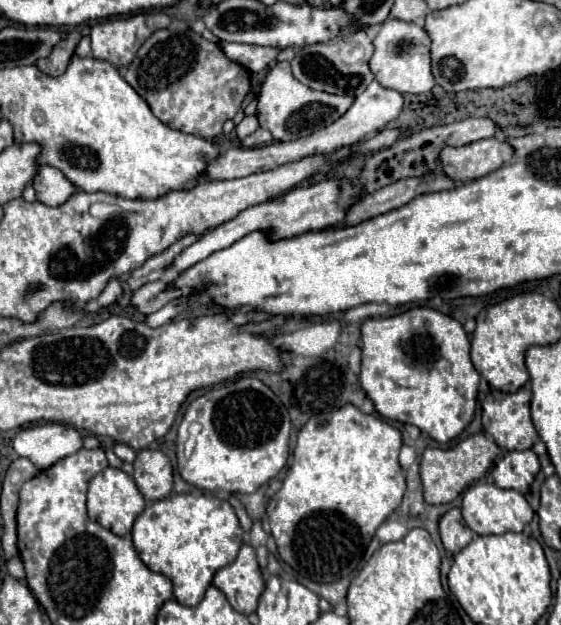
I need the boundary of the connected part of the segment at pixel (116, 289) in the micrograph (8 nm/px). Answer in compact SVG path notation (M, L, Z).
M117 278L109 280L109 282L107 282L107 286L105 286L105 290L101 292L101 296L97 298L99 306L111 306L111 304L121 296L121 292L123 292L123 288L121 288L119 280L117 280Z

